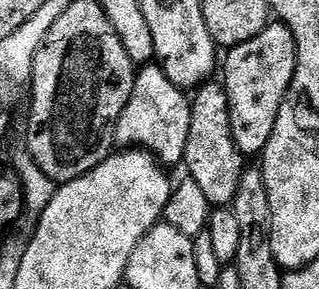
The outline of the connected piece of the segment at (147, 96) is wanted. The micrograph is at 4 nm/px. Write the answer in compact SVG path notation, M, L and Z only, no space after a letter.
M150 63L137 74L135 91L117 121L117 137L129 144L126 146L140 147L152 153L162 166L180 166L185 160L187 137L191 135L192 114L193 107L186 90L175 87L160 64Z

